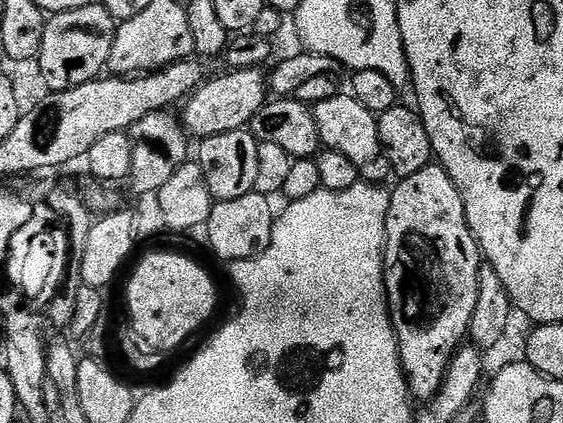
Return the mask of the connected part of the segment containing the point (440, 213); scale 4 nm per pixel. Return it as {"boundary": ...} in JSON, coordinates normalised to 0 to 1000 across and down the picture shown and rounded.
{"boundary":[[[766,383],[751,402],[742,402],[739,411],[718,418],[712,435],[703,447],[696,447],[691,468],[691,494],[687,496],[687,534],[684,537],[684,693],[691,700],[691,749],[698,764],[698,778],[705,792],[705,816],[712,839],[712,863],[719,877],[719,901],[726,905],[728,939],[748,943],[748,950],[764,948],[782,920],[796,879],[798,858],[805,851],[813,825],[828,811],[835,792],[835,766],[838,745],[844,742],[845,714],[851,712],[851,648],[858,626],[858,608],[853,586],[847,582],[847,565],[840,560],[840,548],[833,539],[833,527],[826,513],[826,489],[822,468],[801,430],[794,402],[774,383]]]}

